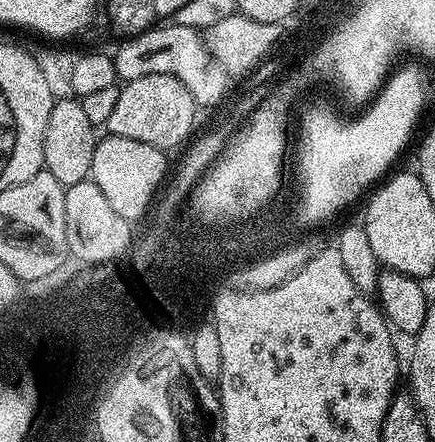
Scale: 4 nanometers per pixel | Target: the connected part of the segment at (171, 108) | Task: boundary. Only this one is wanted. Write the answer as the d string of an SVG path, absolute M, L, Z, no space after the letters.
M153 73L149 77L126 80L117 97L117 106L113 108L113 114L109 116L105 127L112 135L145 141L145 145L164 149L182 148L196 130L195 111L197 112L195 98L184 83L177 77Z

